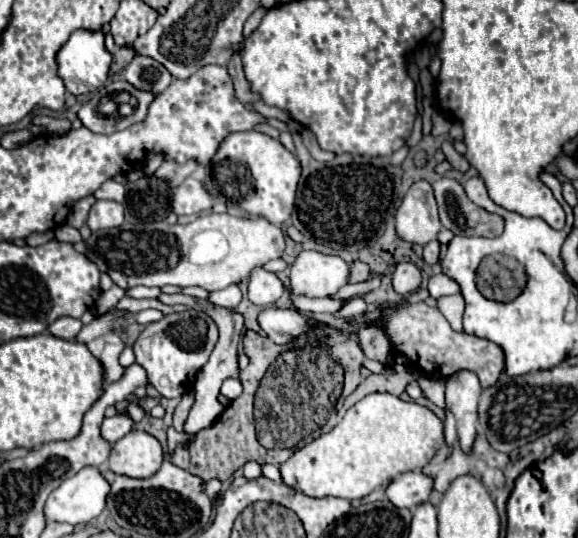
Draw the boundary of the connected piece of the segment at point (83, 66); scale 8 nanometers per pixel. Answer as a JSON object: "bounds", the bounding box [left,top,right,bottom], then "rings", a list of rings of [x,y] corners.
{"bounds":[55,30,111,94],"rings":[[[75,30],[69,40],[61,46],[59,54],[55,56],[57,60],[57,74],[63,80],[65,88],[69,94],[89,94],[99,90],[107,76],[109,76],[109,66],[111,66],[111,54],[107,52],[103,44],[103,32],[101,30]]]}

